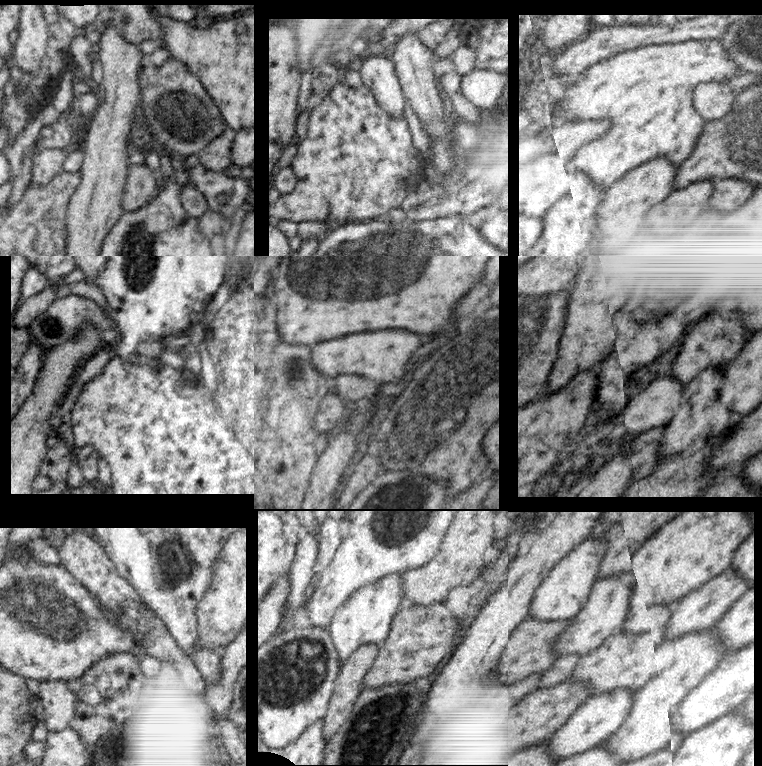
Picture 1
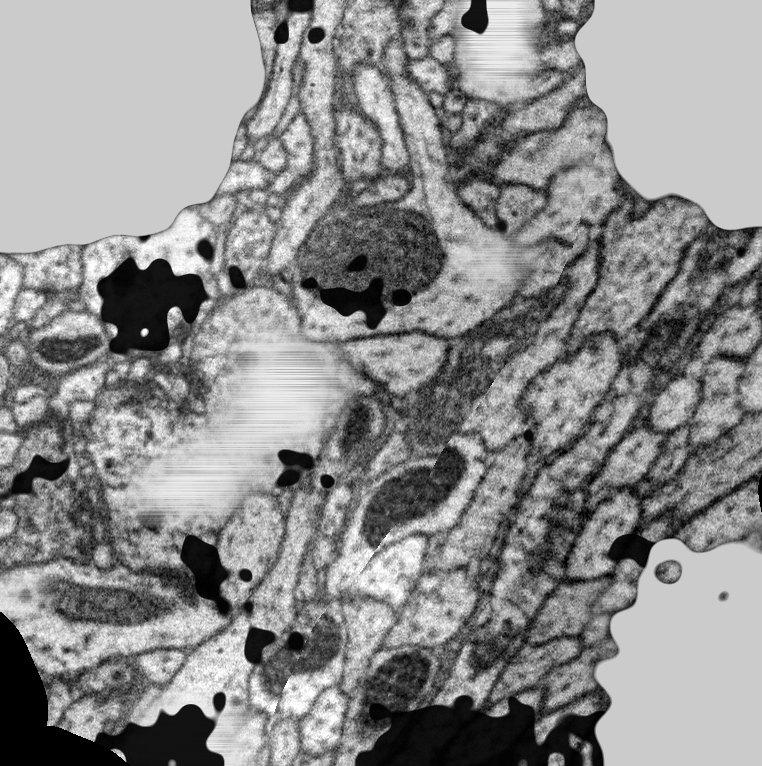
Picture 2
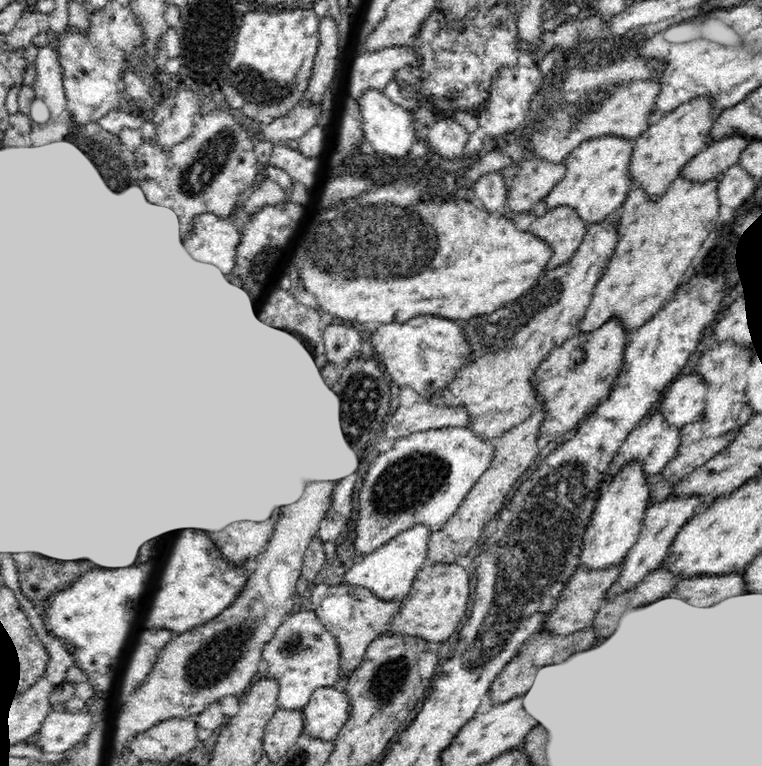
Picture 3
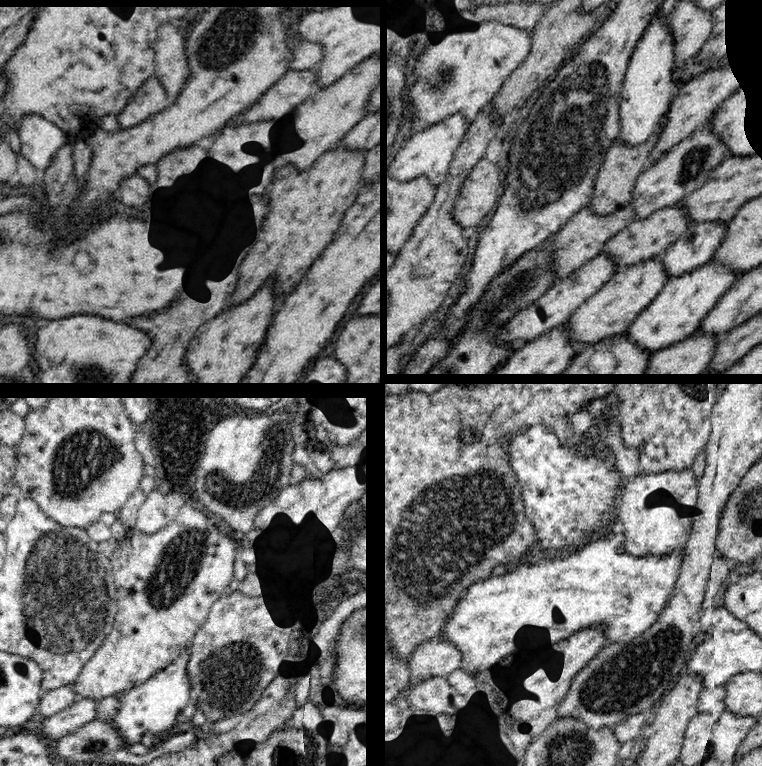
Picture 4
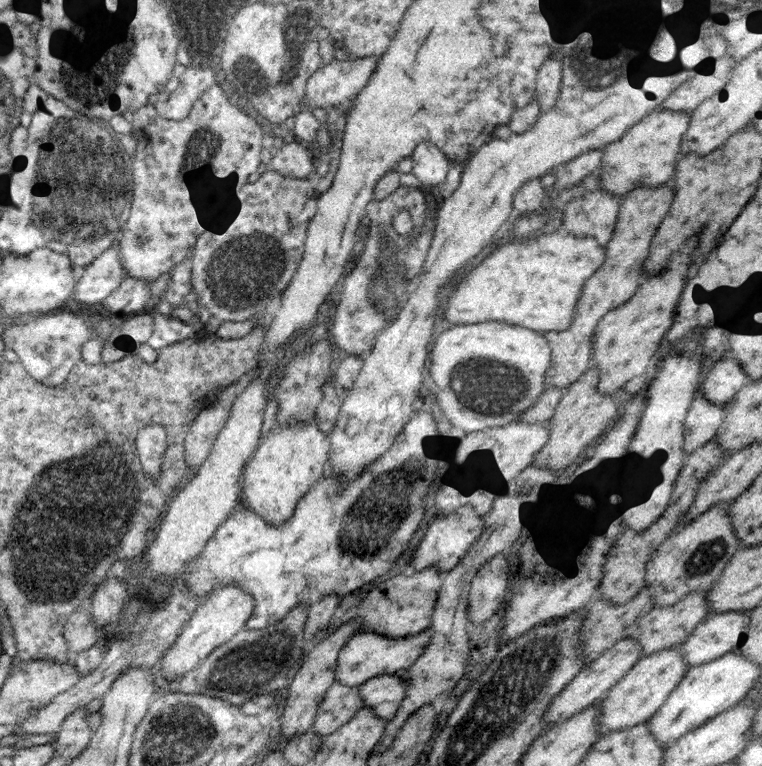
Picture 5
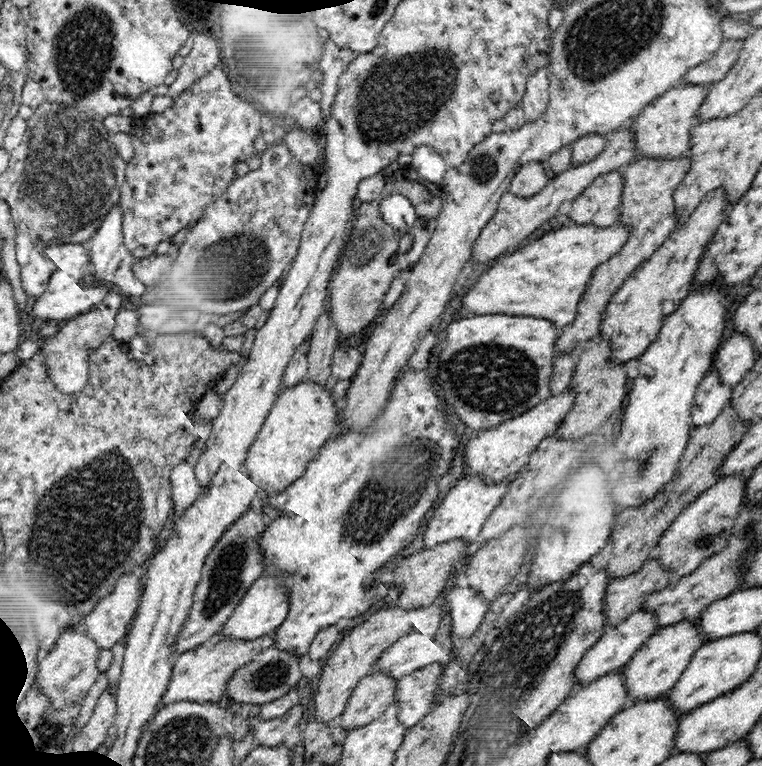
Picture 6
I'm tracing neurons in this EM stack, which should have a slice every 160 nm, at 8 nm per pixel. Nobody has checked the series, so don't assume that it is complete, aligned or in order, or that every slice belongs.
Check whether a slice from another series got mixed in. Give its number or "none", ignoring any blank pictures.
none

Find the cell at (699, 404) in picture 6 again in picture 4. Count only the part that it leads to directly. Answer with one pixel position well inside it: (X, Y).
(692, 27)

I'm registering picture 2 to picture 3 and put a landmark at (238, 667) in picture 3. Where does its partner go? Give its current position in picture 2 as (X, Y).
(251, 684)

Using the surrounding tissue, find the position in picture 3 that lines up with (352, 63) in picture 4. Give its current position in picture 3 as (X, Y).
(724, 67)

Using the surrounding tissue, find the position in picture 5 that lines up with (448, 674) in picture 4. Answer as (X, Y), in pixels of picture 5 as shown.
(65, 659)

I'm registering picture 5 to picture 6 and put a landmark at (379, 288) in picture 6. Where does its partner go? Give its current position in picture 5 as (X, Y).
(388, 298)

